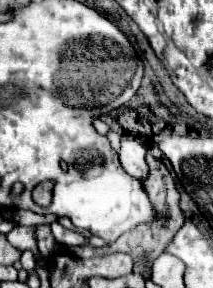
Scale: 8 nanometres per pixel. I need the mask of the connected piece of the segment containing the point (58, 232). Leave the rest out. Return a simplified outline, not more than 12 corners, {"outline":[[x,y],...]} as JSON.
{"outline":[[53,222],[55,240],[63,246],[87,244],[83,234]]}

